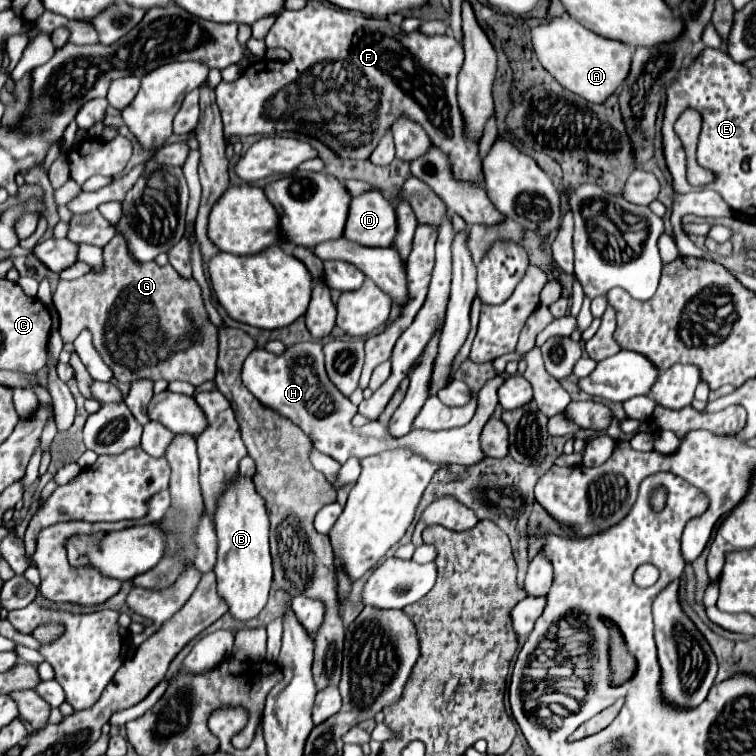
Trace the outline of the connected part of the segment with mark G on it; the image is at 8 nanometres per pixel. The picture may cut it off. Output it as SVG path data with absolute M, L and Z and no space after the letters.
M120 234L114 236L104 246L104 270L88 272L78 280L58 280L58 288L52 296L52 304L60 316L60 334L64 342L74 342L82 328L88 328L94 336L94 348L114 372L118 382L132 382L144 376L152 376L152 380L184 380L194 386L200 386L216 376L216 360L218 360L218 328L210 322L202 290L194 278L182 278L176 270L166 264L158 266L156 262L134 262L126 250L124 238Z

